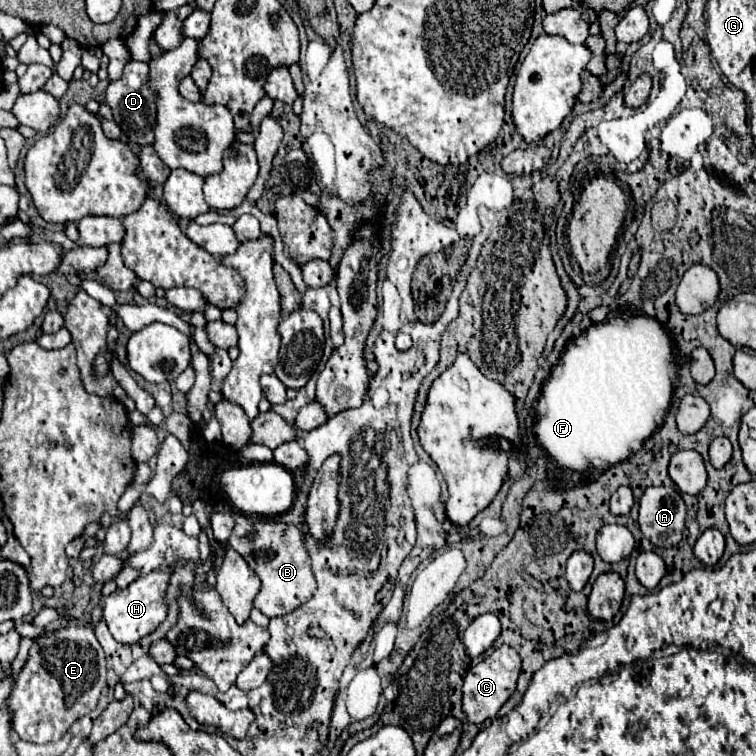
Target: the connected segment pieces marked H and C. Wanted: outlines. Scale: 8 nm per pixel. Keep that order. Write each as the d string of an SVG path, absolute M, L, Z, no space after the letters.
M169 565L157 567L149 575L143 575L137 581L133 581L129 587L117 589L115 593L103 597L103 619L105 619L111 635L115 637L115 641L119 641L121 645L133 645L139 639L153 633L159 627L159 623L163 623L167 619L165 591L167 591L171 573L173 573L173 567L169 567Z
M501 645L481 663L473 665L463 683L463 711L467 719L471 723L483 723L485 719L495 717L503 707L503 703L513 695L519 673L521 673L521 657L509 645Z

